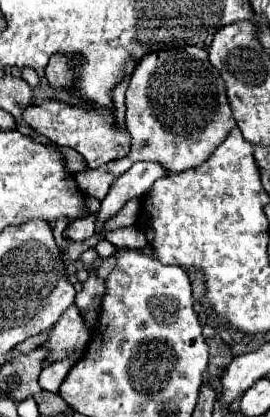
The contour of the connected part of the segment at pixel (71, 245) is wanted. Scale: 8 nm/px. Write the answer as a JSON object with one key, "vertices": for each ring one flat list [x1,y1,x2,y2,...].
{"vertices":[[55,224,55,226,53,226,53,236,55,236,55,242,57,242,57,246,61,248,61,254,65,256,65,260,77,260,77,258,79,258,79,254,81,254,83,250,87,250,87,248,95,246,95,244,101,240,101,238,99,238,99,234,95,234,95,236,93,236,93,238,89,238,89,240,73,242,73,240,65,238,63,234,59,234,59,224]]}

